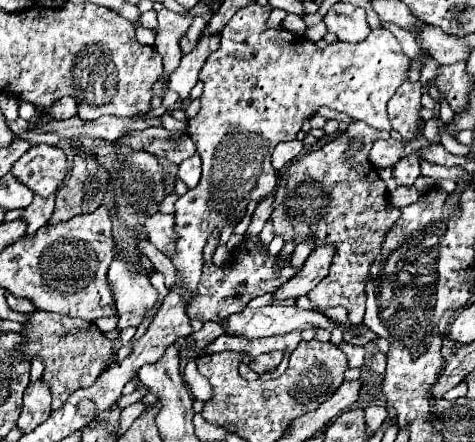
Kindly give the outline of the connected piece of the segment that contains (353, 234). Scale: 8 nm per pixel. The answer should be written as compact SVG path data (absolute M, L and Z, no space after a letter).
M353 122L347 132L339 132L321 148L301 154L281 178L271 214L275 234L281 234L285 242L303 242L305 238L315 236L317 242L333 242L337 246L337 258L333 258L329 276L313 294L309 294L309 298L319 308L347 308L353 324L363 322L369 266L373 264L377 250L381 250L385 230L399 218L399 208L387 208L387 188L369 182L369 174L373 172L369 146L379 138L389 138L389 132L373 130L371 126L365 126L365 122Z

